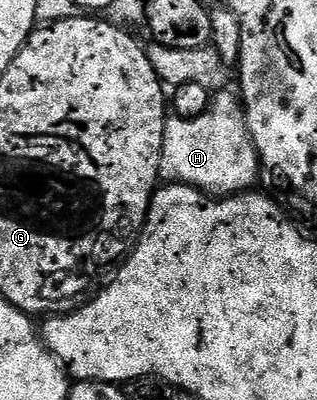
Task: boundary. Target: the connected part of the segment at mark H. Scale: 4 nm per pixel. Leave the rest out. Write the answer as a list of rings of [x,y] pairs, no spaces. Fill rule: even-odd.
[[[226,90],[216,93],[212,97],[209,109],[195,118],[188,120],[173,114],[166,119],[159,173],[162,181],[189,184],[193,188],[201,189],[202,192],[224,198],[250,191],[256,185],[253,183],[259,180],[261,175],[261,159],[257,156],[257,150],[248,130],[244,103],[236,91]]]

